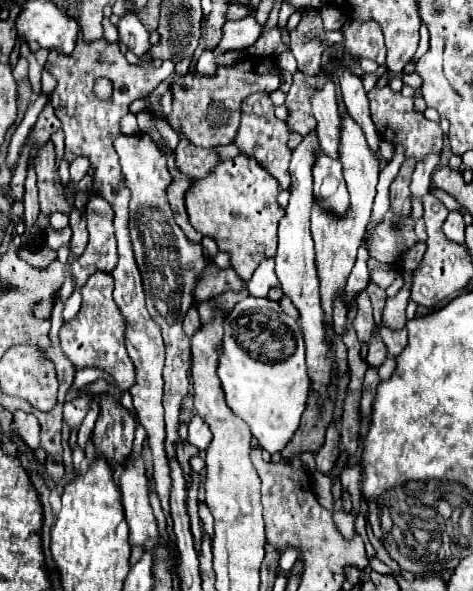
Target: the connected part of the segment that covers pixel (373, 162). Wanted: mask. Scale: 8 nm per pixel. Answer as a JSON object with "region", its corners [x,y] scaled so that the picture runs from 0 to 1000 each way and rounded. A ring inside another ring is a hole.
{"region":[[[732,191],[719,201],[719,276],[727,283],[727,303],[740,330],[740,350],[727,360],[727,371],[702,371],[702,364],[685,364],[677,347],[664,337],[660,347],[660,401],[668,411],[668,442],[672,442],[672,469],[681,479],[681,523],[689,540],[702,540],[702,509],[706,503],[727,506],[727,482],[732,469],[753,445],[753,428],[761,408],[770,401],[774,381],[782,374],[786,343],[795,330],[795,310],[803,293],[803,266],[782,252],[765,215]]]}

